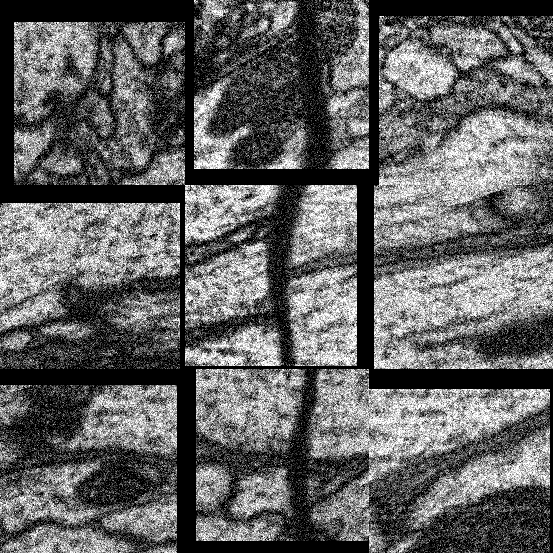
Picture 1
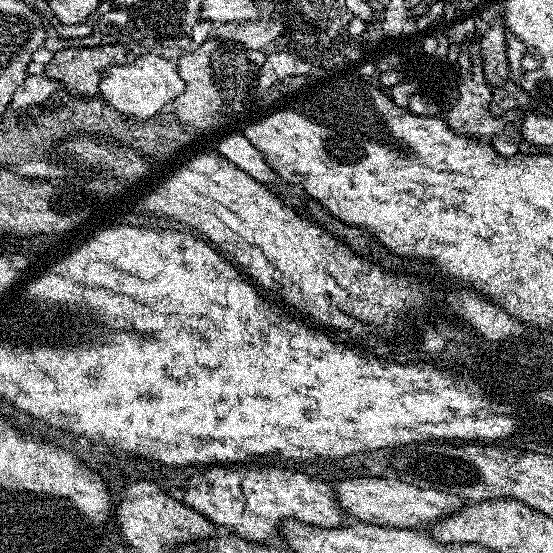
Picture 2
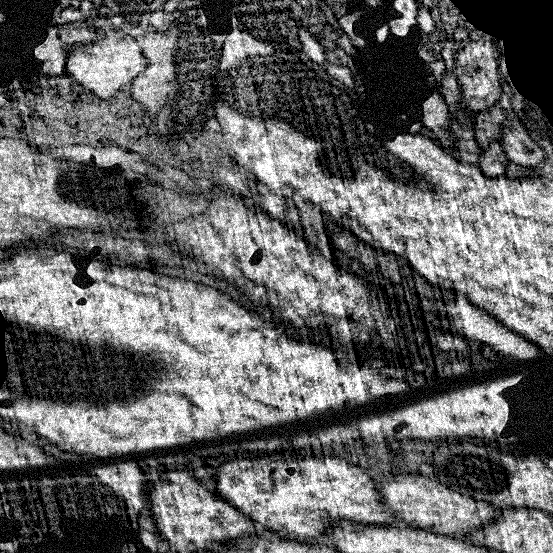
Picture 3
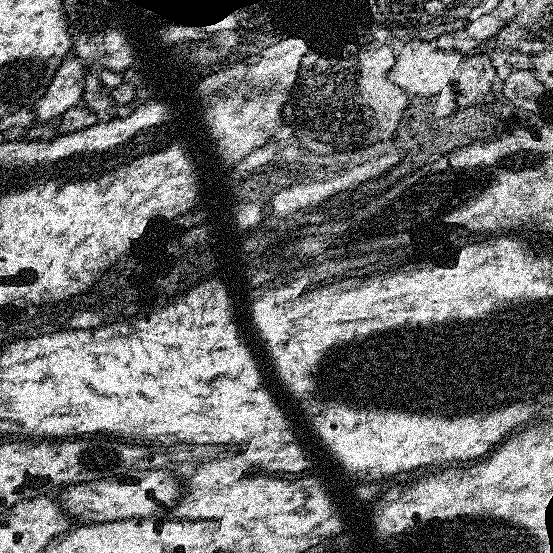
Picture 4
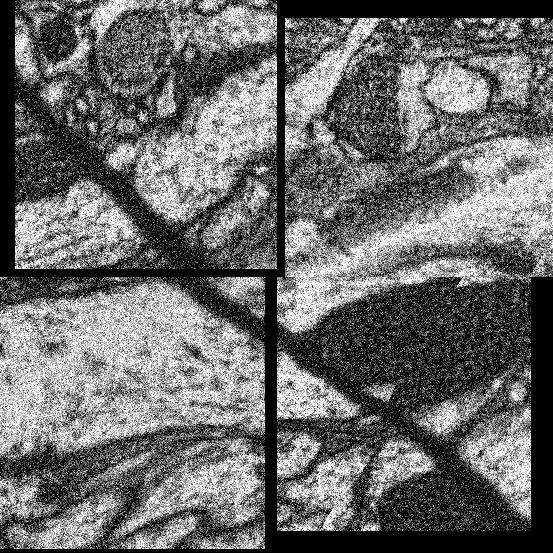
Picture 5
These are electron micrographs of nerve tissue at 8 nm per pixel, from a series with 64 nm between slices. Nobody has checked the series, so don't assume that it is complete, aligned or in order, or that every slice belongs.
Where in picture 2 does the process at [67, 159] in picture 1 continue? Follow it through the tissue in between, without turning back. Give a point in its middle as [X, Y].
[541, 131]

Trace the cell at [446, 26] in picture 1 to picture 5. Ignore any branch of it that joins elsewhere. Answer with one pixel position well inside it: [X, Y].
[511, 71]

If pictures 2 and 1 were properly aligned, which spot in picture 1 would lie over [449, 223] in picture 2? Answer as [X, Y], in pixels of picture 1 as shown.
[130, 255]

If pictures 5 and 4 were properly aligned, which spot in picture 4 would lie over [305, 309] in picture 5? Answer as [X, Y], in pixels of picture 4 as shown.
[290, 344]

